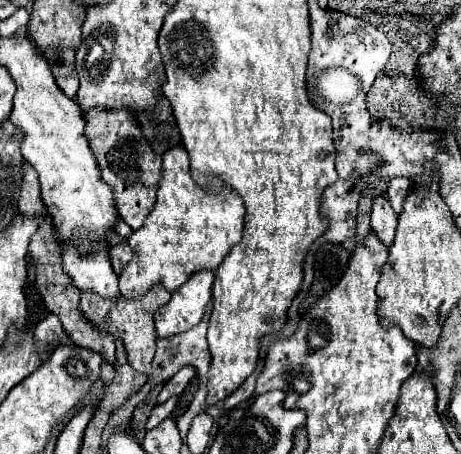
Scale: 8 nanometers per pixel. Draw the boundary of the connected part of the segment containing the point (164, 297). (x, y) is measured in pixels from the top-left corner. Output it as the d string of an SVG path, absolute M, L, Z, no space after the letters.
M153 286L145 296L137 298L137 300L125 300L125 298L105 300L105 298L99 298L97 294L83 292L79 310L91 324L95 324L97 330L101 330L101 334L109 334L115 340L121 340L131 368L135 368L141 374L147 374L147 382L151 382L151 360L155 354L155 342L157 342L153 314L157 308L165 306L169 302L169 298L171 298L171 294L163 286Z

